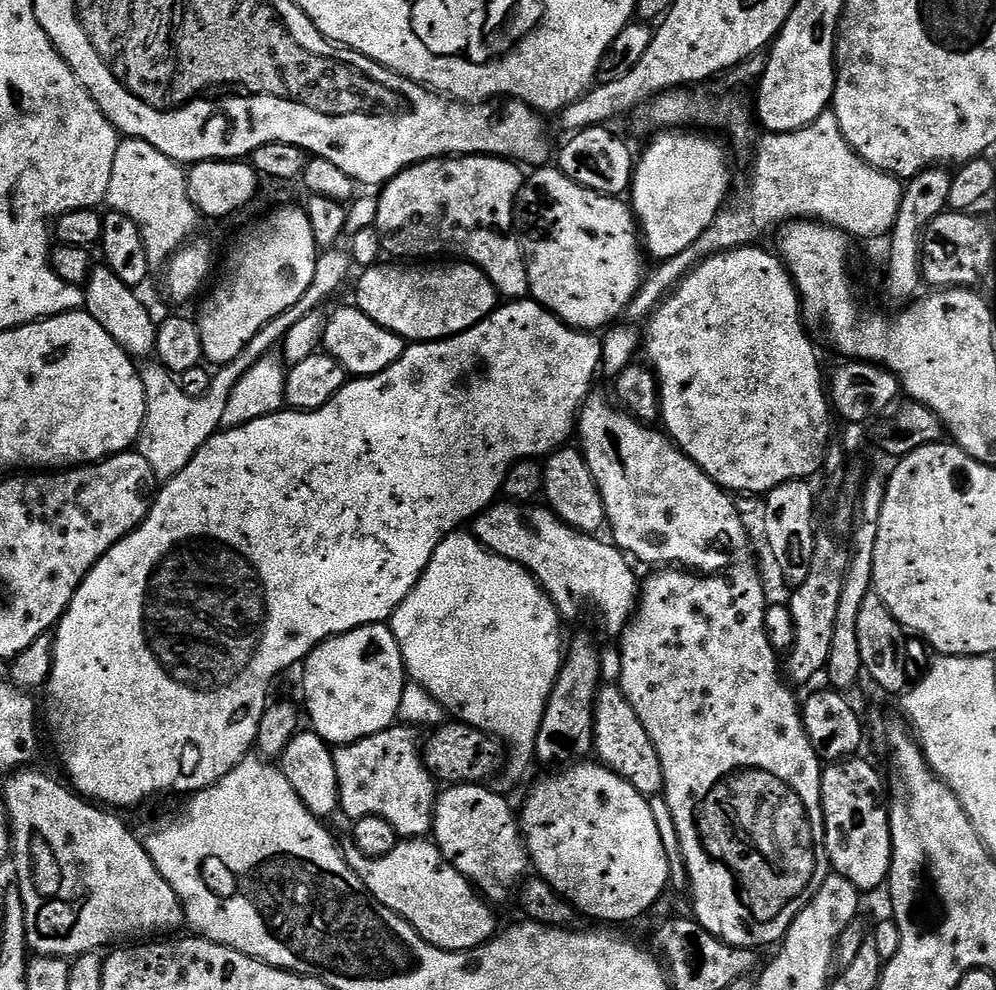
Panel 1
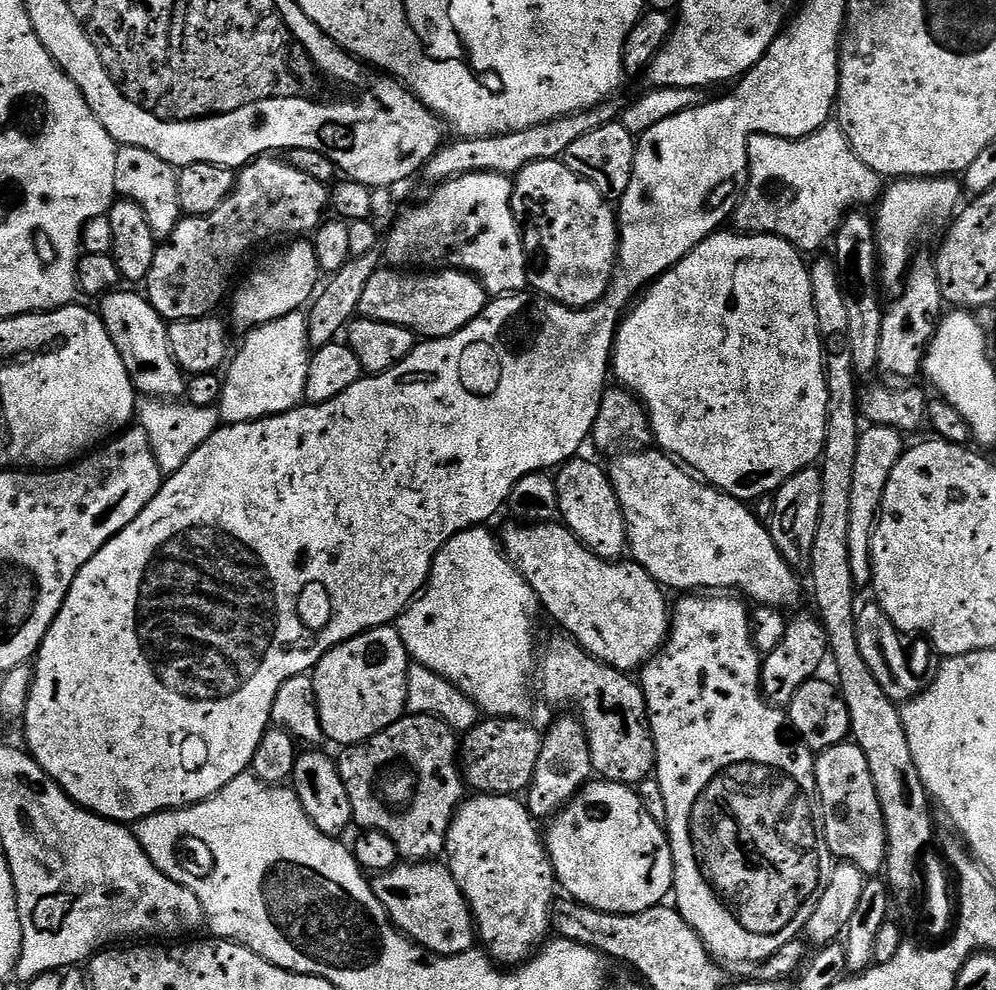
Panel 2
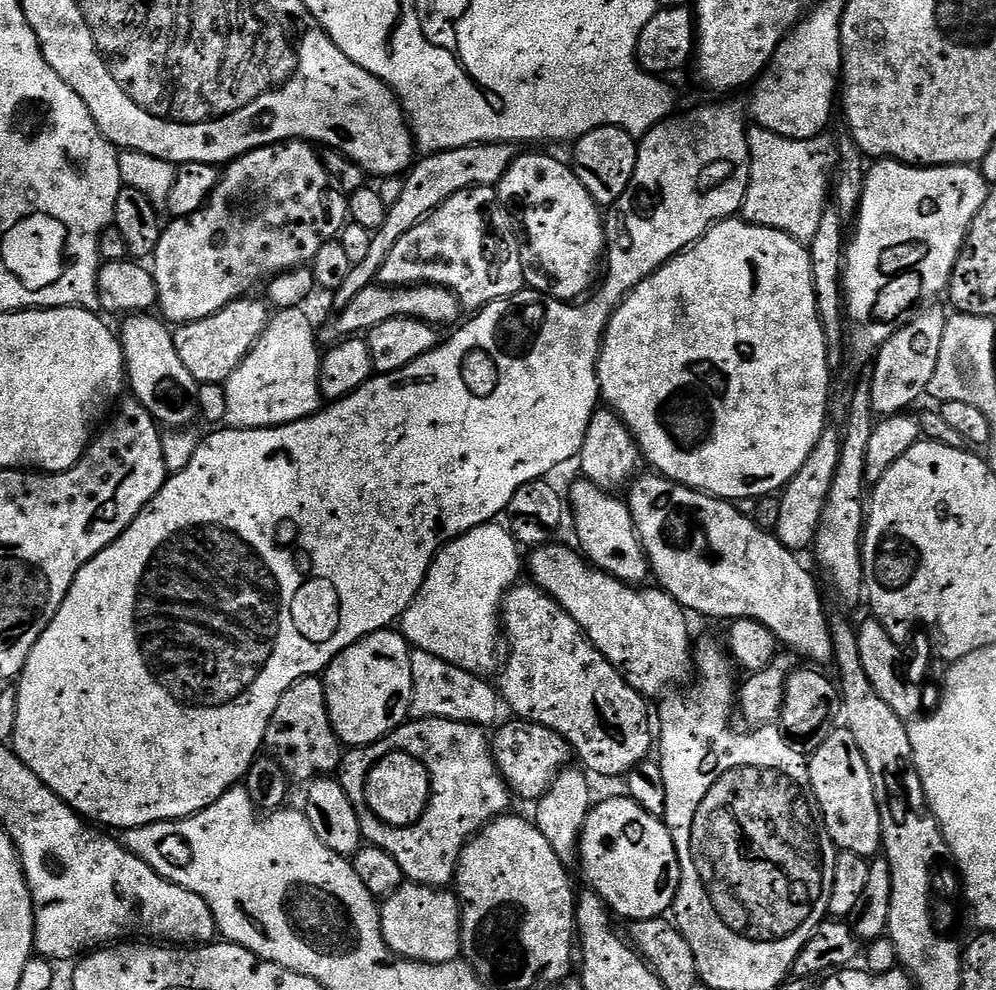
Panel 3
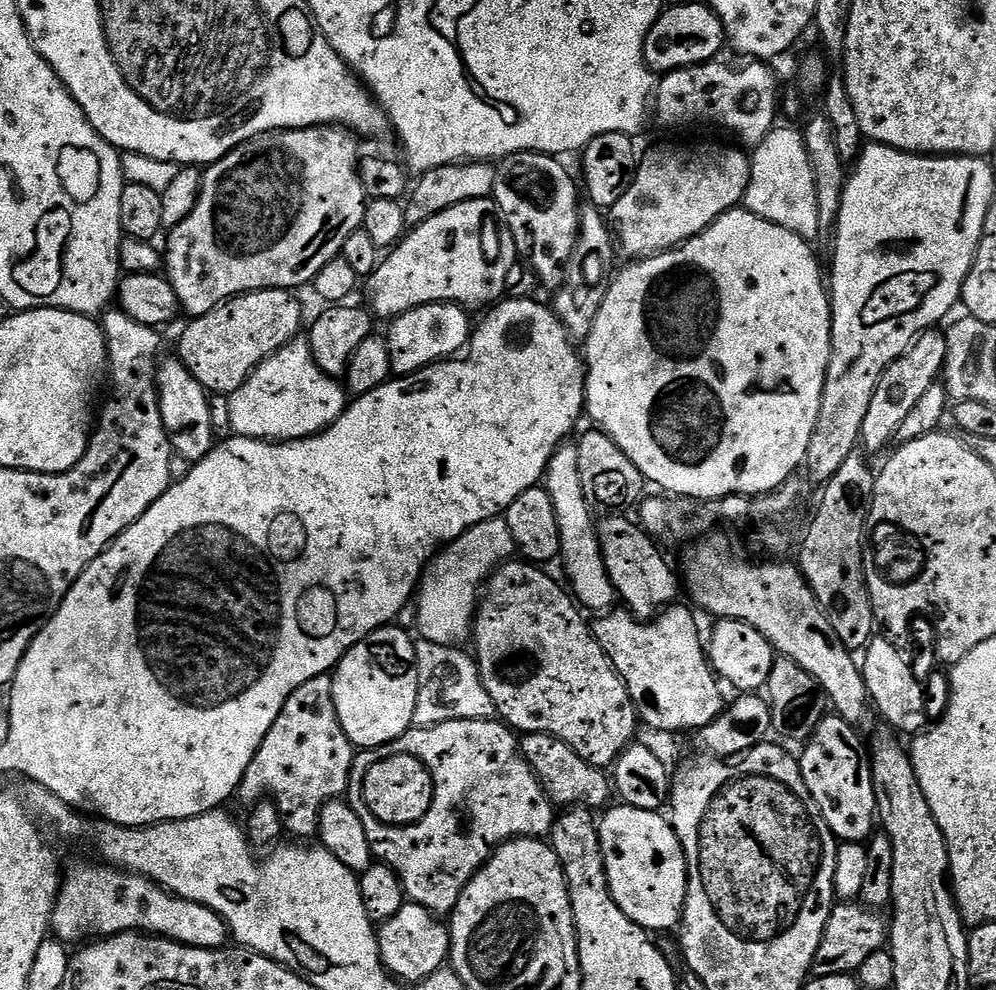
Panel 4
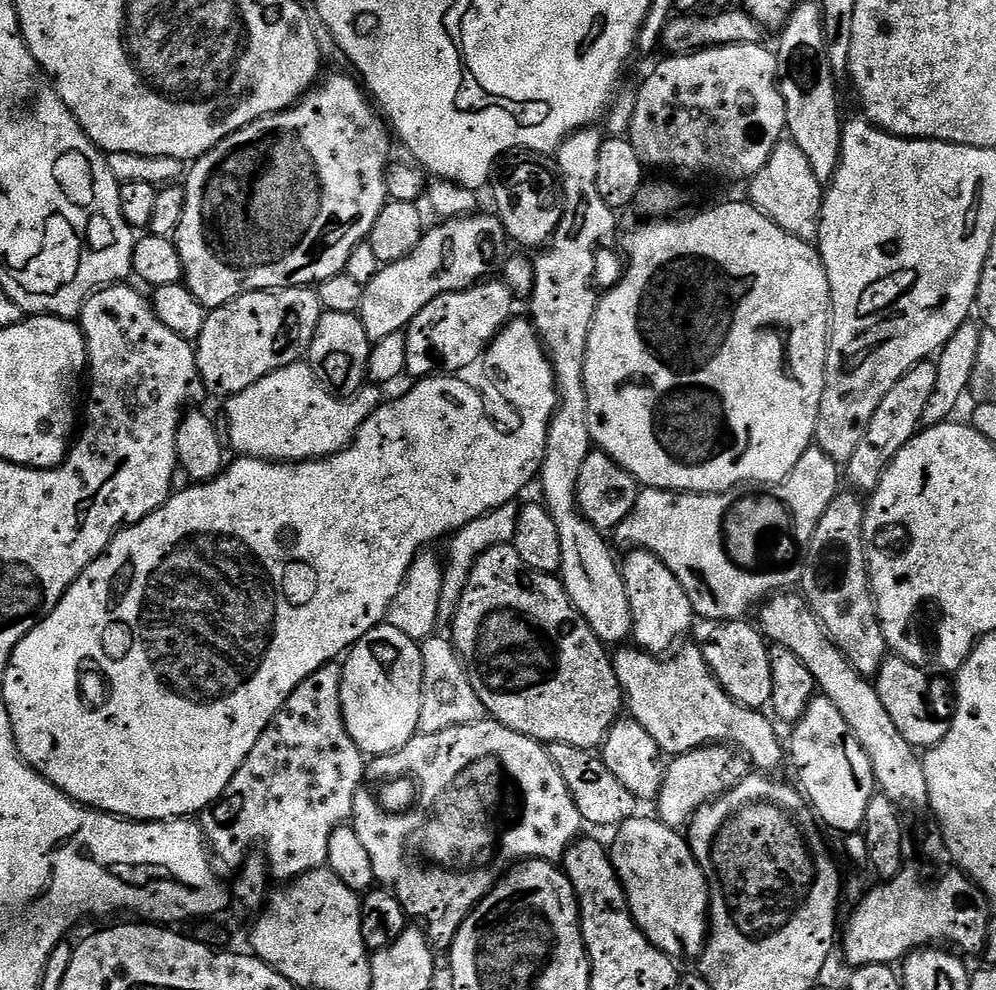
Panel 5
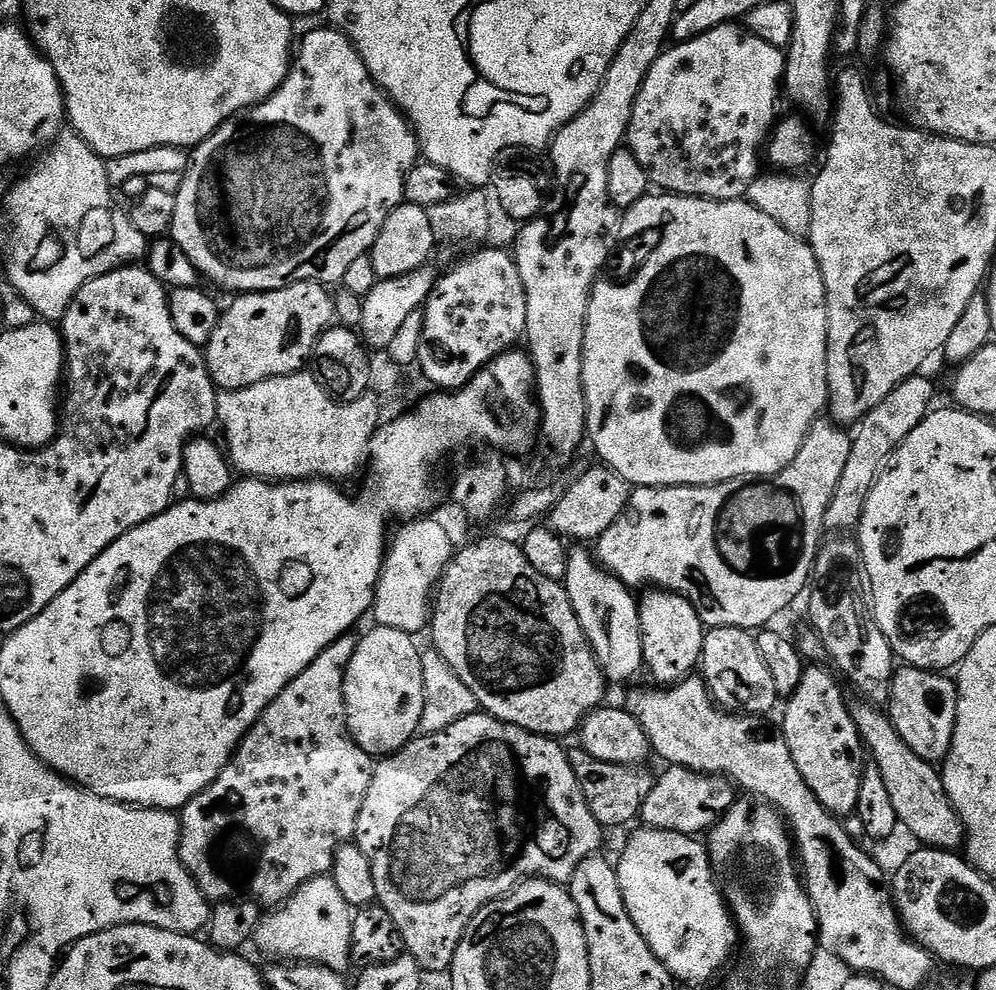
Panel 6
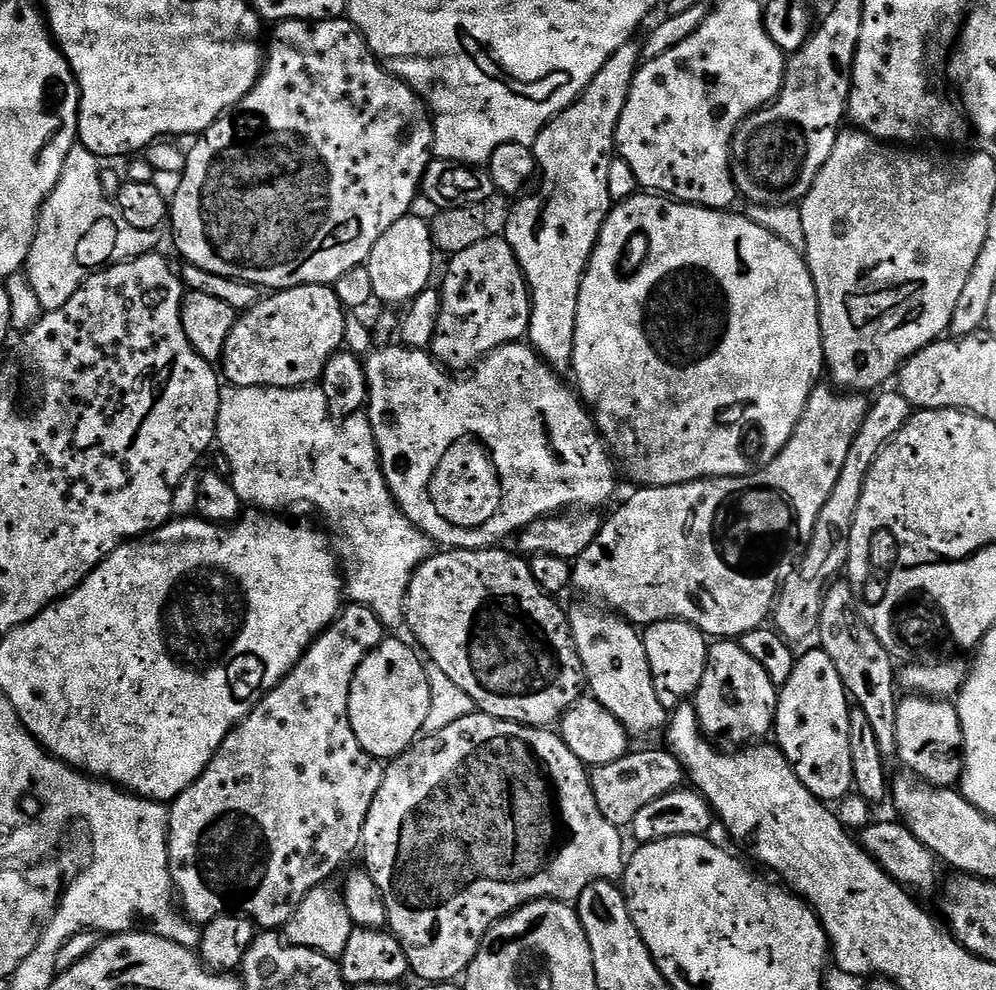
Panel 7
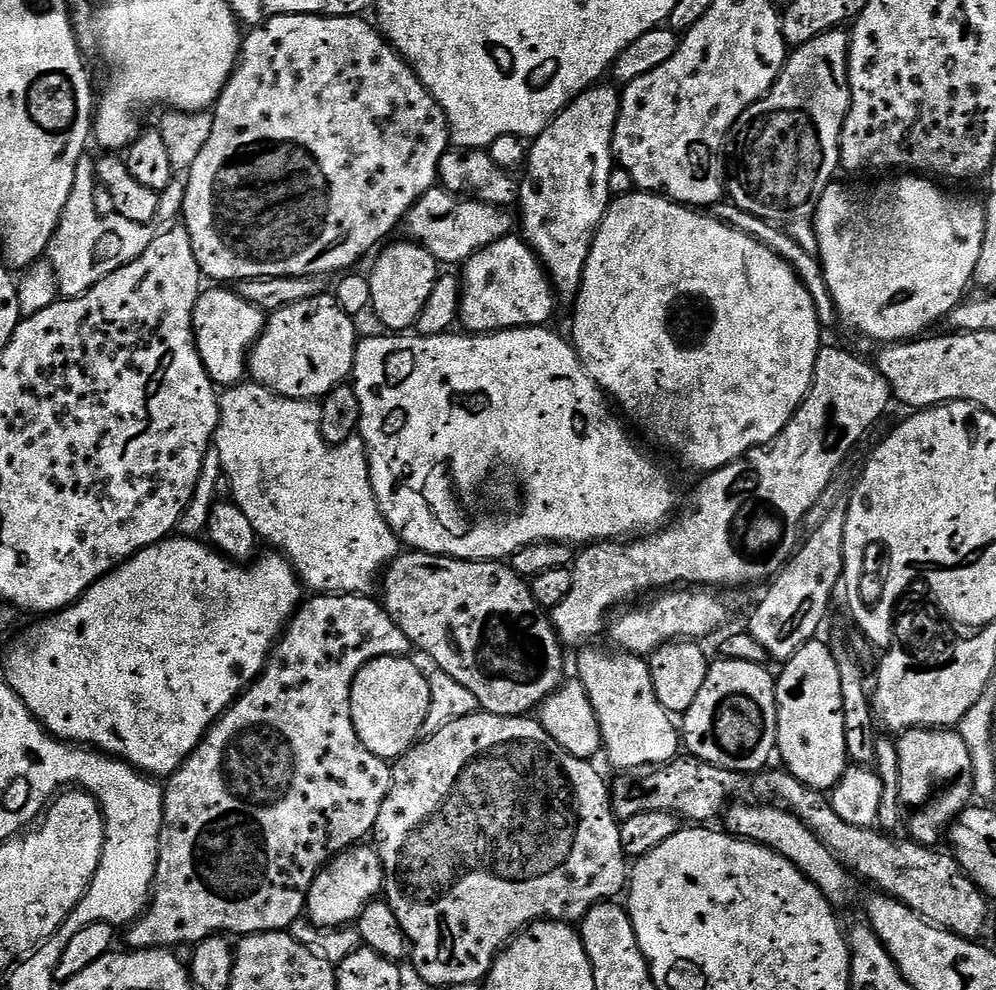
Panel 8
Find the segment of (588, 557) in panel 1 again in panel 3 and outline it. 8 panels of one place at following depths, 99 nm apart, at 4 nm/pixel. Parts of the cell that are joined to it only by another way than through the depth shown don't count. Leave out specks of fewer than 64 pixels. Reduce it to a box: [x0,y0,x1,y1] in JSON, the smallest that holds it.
[526,542,694,698]

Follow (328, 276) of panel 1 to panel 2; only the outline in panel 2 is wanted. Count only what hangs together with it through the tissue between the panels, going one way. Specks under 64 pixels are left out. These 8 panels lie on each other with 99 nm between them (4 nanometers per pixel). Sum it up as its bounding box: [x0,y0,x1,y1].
[138,398,222,474]

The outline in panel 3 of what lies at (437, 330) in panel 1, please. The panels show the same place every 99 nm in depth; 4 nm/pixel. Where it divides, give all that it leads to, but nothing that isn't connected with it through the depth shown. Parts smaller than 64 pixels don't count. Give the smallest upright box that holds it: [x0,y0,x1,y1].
[335,282,462,338]

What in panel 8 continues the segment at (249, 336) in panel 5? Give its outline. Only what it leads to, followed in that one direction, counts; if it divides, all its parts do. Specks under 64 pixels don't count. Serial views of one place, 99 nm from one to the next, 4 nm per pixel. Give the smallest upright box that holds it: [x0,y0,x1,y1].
[248,294,357,401]

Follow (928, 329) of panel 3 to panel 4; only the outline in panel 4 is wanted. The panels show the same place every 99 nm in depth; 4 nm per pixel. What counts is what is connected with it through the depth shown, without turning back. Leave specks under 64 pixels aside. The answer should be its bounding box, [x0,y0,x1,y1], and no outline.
[860,330,947,453]

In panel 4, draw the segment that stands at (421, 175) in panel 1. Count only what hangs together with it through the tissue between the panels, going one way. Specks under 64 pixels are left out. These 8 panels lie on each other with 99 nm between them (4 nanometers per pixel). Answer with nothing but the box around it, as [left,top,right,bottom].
[366,198,518,322]

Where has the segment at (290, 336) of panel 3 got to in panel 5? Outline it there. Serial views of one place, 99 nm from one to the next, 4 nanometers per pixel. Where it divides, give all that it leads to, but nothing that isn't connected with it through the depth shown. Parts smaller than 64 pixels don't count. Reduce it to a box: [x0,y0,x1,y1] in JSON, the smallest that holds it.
[227,362,381,462]

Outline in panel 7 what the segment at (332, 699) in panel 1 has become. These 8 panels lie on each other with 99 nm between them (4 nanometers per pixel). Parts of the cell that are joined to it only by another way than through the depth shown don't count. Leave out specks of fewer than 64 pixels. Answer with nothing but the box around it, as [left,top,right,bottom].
[350,638,430,762]

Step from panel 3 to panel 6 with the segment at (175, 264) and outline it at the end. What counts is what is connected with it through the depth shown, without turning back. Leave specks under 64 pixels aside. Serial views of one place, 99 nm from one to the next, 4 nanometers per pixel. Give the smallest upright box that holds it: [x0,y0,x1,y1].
[170,26,421,294]

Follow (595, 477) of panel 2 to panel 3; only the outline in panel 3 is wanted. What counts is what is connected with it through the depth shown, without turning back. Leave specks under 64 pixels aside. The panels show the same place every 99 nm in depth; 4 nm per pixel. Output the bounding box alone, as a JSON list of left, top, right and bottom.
[566,478,649,586]

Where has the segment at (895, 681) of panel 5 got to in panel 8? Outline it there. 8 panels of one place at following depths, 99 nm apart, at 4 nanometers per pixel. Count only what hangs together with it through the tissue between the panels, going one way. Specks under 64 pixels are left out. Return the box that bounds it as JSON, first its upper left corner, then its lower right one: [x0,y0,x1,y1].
[896,728,974,845]

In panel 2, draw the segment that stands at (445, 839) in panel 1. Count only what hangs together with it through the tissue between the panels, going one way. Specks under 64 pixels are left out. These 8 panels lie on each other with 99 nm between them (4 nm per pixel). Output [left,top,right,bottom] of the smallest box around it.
[444,794,558,966]

